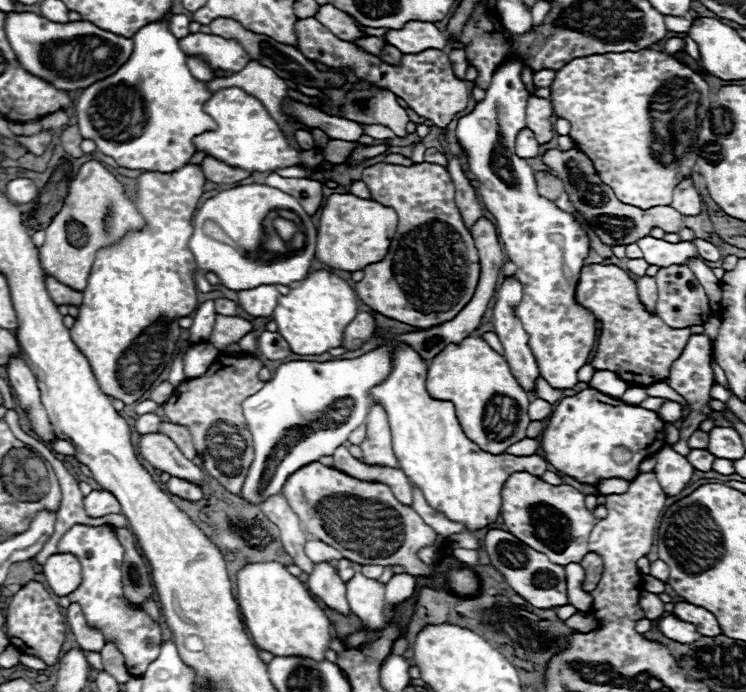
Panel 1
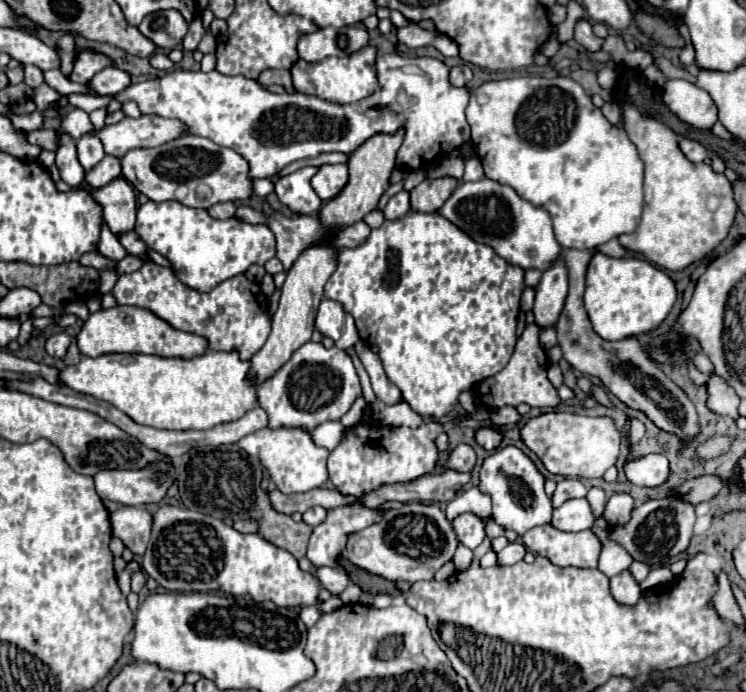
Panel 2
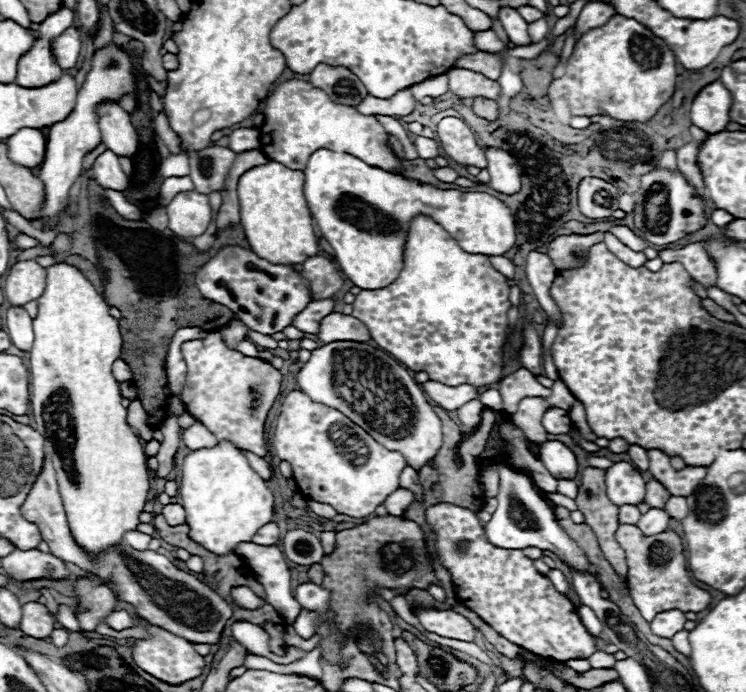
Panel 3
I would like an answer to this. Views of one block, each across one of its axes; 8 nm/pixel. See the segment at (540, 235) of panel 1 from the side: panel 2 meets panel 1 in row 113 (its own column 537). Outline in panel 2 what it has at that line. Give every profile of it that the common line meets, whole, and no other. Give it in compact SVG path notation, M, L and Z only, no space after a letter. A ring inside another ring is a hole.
M514 446L498 448L484 460L478 488L492 498L492 520L506 530L512 528L522 536L534 526L552 522L552 502L544 492L544 476L536 470L534 462Z

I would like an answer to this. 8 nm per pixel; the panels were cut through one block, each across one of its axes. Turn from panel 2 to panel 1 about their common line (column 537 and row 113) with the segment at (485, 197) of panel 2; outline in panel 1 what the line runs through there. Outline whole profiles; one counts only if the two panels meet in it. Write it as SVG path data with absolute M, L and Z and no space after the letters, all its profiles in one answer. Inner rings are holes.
M224 88L214 92L210 100L206 100L204 112L212 116L218 128L202 132L202 136L196 136L194 146L198 148L198 152L204 152L206 156L212 156L232 168L242 168L246 172L272 172L286 166L306 164L316 170L318 164L324 160L320 150L296 152L294 148L290 148L280 126L268 114L262 102L240 88Z

